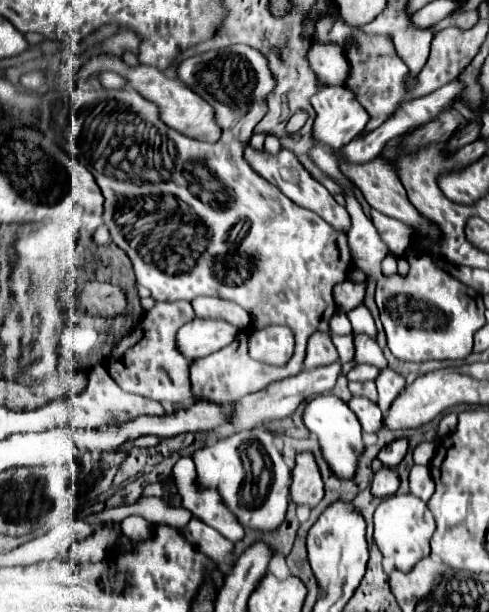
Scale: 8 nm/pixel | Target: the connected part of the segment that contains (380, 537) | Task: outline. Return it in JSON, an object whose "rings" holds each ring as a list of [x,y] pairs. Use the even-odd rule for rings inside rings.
{"rings":[[[396,492],[392,497],[382,499],[374,513],[374,543],[384,557],[394,559],[394,565],[400,571],[410,571],[418,559],[426,559],[430,555],[430,537],[434,531],[436,523],[430,509],[410,492]]]}

